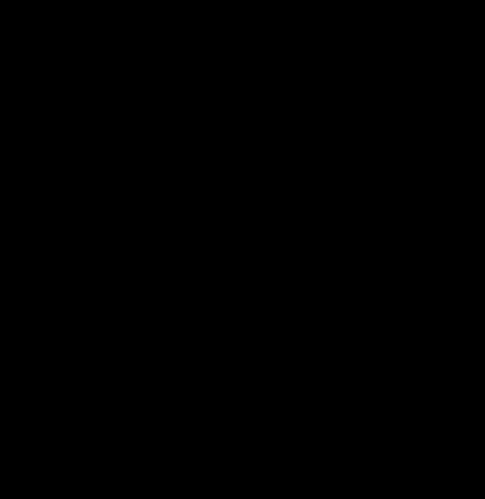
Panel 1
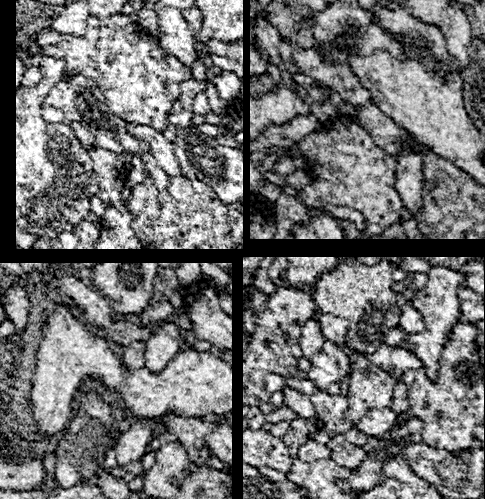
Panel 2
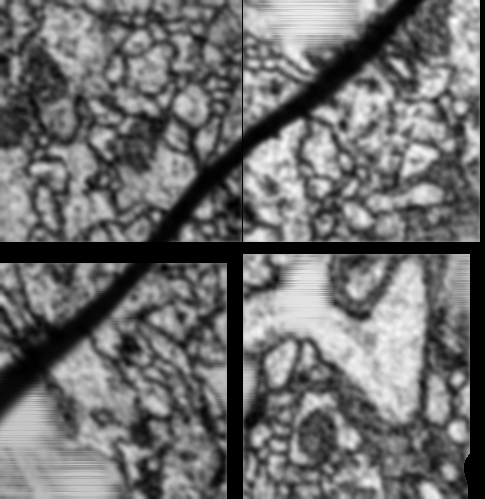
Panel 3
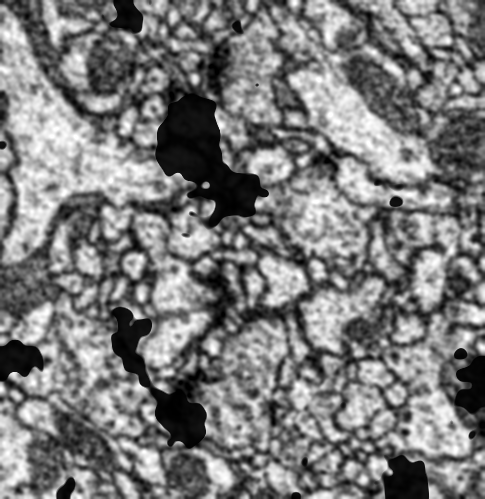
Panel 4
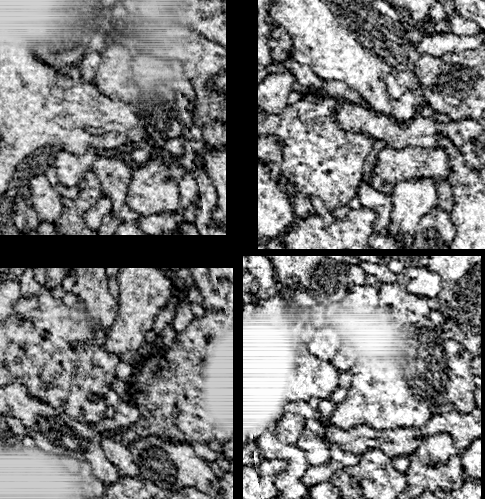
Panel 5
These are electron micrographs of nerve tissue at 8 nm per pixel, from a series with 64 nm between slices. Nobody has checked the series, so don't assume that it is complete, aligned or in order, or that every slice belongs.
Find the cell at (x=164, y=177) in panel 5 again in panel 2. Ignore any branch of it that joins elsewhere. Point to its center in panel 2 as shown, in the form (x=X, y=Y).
(x=192, y=433)

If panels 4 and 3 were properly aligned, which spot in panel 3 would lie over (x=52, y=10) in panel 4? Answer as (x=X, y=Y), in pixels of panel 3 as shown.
(x=371, y=496)

